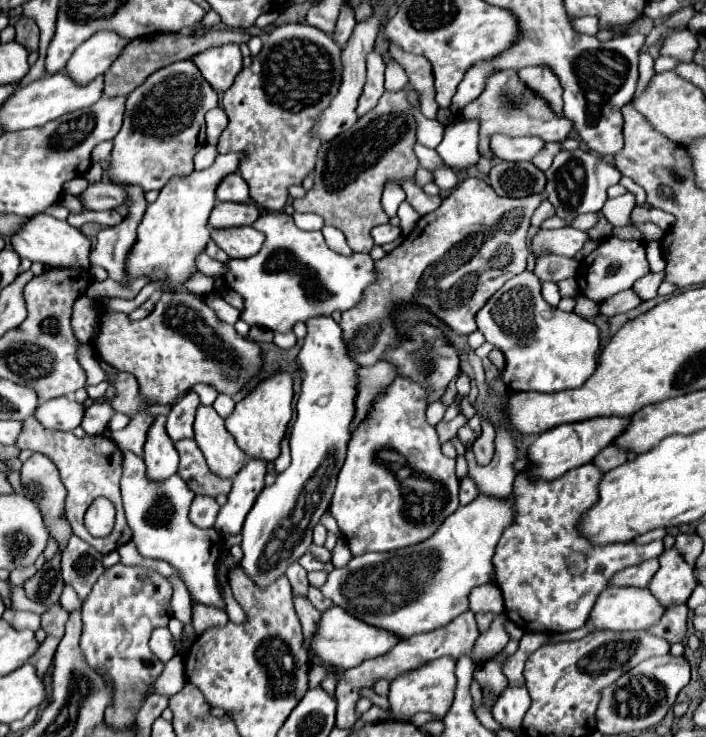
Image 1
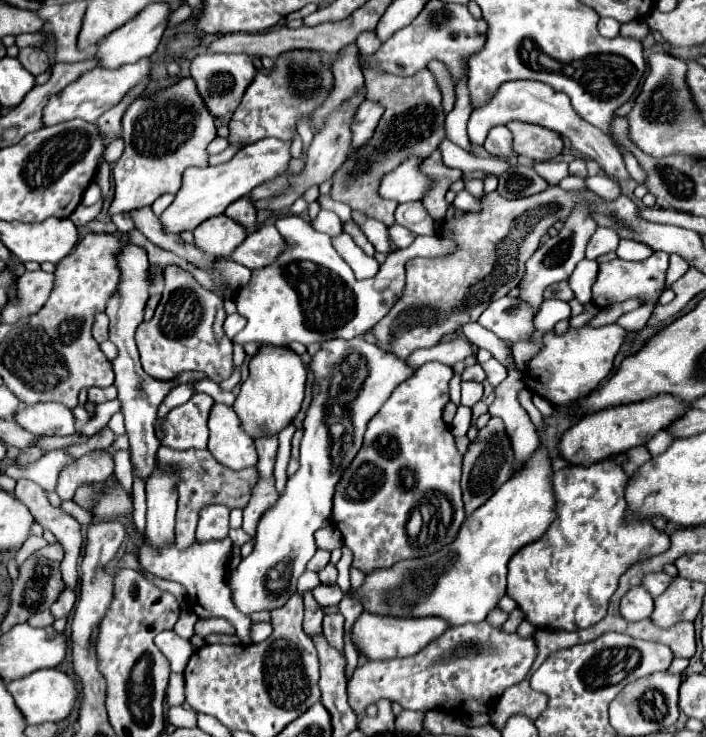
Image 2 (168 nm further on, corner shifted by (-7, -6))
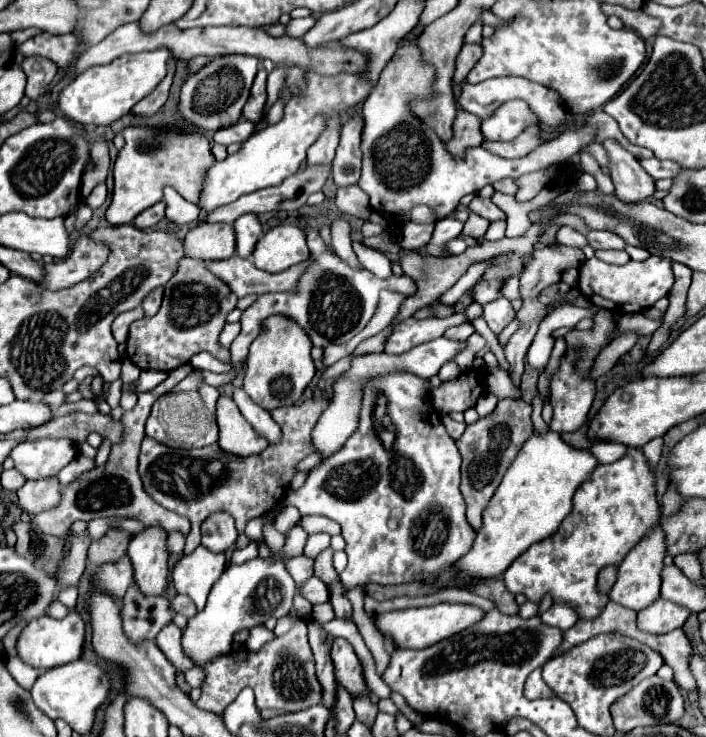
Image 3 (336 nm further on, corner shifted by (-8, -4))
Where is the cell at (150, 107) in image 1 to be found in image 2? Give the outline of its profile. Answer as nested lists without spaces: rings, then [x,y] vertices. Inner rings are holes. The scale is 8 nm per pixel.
[[[181,78],[175,86],[149,98],[137,98],[127,108],[121,124],[125,152],[112,168],[115,198],[109,206],[109,216],[151,206],[167,192],[177,194],[185,168],[207,166],[207,146],[217,136],[215,118],[203,108],[191,78]]]

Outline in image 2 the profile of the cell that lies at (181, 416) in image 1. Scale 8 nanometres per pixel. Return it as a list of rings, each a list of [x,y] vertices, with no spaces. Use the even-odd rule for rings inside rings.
[[[193,394],[189,402],[169,410],[161,422],[163,438],[159,442],[173,450],[207,448],[209,438],[207,418],[211,406],[213,406],[211,396]]]

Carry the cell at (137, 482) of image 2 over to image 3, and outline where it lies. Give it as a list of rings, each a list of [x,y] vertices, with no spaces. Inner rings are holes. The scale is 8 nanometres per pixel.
[[[119,379],[112,382],[106,395],[106,402],[113,409],[119,406],[121,398],[122,381]]]

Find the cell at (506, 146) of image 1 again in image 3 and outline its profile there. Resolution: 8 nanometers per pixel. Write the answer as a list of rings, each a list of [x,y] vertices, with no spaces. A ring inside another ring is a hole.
[[[510,100],[484,120],[482,134],[486,140],[514,140],[526,126],[526,120],[534,120],[534,114],[522,100]]]

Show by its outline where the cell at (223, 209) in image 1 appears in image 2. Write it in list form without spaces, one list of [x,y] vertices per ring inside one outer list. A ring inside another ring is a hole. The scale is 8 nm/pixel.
[[[225,214],[213,216],[193,230],[195,244],[211,256],[229,256],[247,236],[245,228],[239,228]]]

